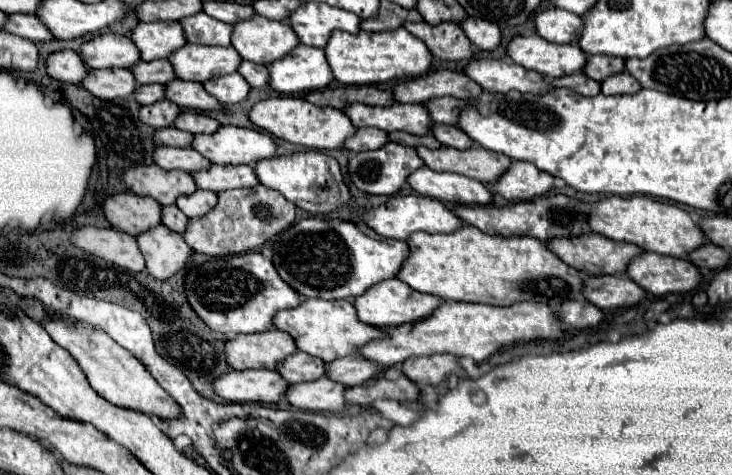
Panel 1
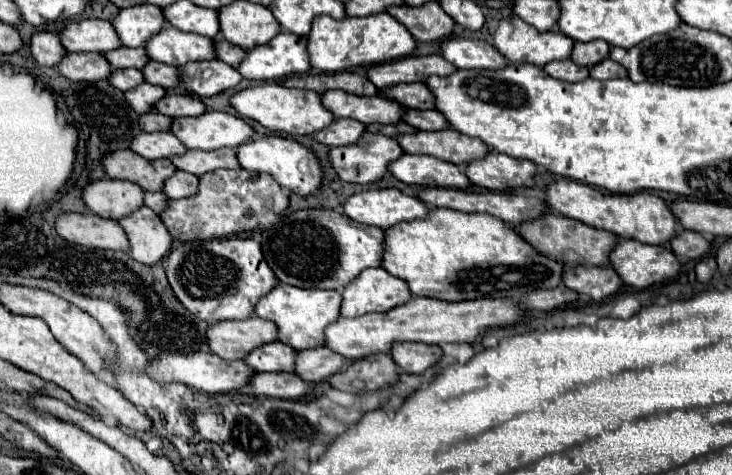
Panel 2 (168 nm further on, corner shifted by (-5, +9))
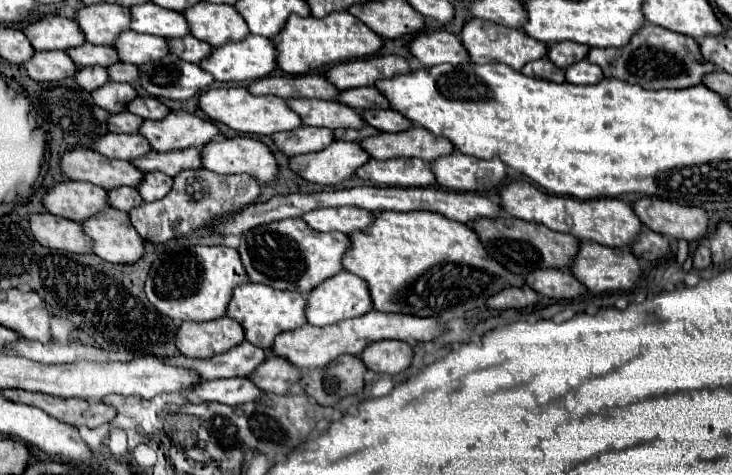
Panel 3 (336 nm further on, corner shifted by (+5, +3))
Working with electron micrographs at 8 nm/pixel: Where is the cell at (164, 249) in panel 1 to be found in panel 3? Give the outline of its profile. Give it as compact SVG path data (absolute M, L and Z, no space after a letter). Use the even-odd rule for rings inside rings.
M108 208L86 222L84 232L94 240L94 254L112 264L134 264L144 254L144 240L132 228L128 212Z

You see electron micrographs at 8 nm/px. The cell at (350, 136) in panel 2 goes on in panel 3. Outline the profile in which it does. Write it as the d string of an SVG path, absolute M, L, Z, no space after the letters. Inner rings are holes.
M300 126L296 132L278 132L272 138L284 154L296 156L296 154L318 152L318 150L324 150L326 146L330 146L334 142L334 130Z

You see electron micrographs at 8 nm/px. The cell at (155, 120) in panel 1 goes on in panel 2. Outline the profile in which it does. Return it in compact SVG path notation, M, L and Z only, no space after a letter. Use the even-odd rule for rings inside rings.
M142 82L142 86L136 86L134 90L126 90L124 98L126 98L126 102L130 102L130 106L132 106L134 112L144 114L144 112L154 110L154 104L164 94L166 94L164 88L158 88L158 86L152 86L148 82Z

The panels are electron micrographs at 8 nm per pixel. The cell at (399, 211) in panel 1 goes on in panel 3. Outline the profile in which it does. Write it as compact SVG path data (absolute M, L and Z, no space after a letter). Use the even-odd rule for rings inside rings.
M336 206L336 208L316 208L302 216L310 228L320 232L344 232L352 234L372 226L376 214L358 206Z

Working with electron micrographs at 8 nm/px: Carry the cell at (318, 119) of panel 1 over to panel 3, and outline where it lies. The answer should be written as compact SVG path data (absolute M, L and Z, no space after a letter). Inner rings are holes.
M210 88L200 96L200 108L216 122L222 122L244 134L276 134L290 132L302 126L300 116L290 110L286 98L280 96L252 96L246 88Z

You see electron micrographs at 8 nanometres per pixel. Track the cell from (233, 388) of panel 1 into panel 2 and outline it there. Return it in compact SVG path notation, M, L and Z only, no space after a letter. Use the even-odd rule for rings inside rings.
M194 352L194 354L158 354L148 366L148 376L158 384L186 384L190 388L196 388L198 392L206 394L218 394L218 392L234 392L248 386L250 376L254 370L250 370L242 360L222 360L216 354L210 352Z

